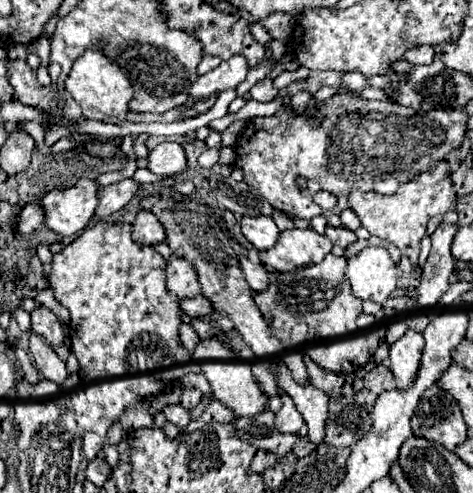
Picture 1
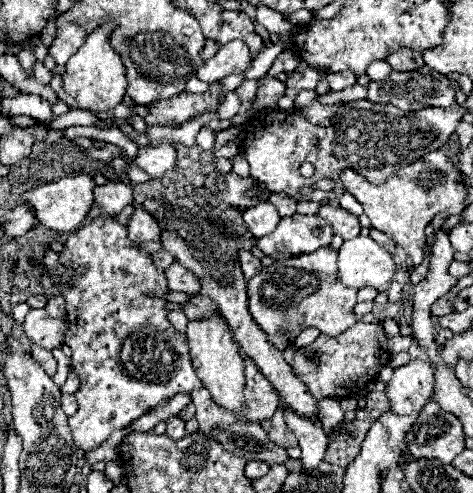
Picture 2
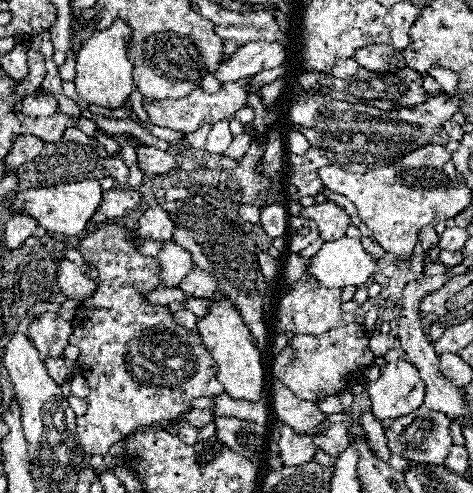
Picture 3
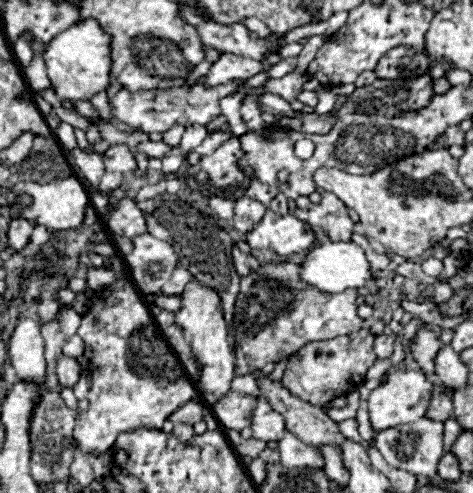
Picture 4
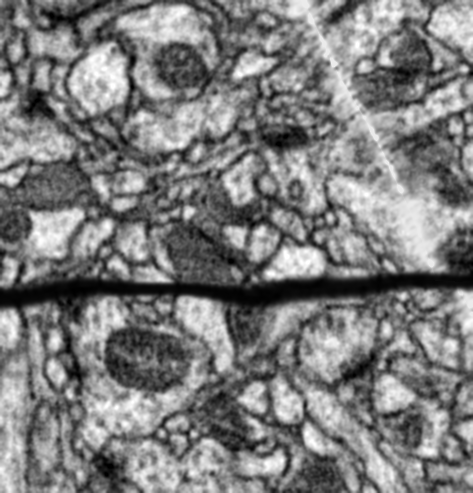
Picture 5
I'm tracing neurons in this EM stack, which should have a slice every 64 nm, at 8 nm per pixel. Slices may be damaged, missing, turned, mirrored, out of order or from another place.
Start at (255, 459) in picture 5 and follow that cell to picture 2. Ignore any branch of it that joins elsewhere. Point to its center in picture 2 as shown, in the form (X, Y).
(266, 487)

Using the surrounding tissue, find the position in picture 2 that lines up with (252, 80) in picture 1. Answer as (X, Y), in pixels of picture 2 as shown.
(252, 71)

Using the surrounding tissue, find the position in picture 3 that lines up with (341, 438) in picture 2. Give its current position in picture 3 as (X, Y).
(329, 437)

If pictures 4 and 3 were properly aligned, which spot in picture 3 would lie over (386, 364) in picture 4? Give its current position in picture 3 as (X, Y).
(377, 360)

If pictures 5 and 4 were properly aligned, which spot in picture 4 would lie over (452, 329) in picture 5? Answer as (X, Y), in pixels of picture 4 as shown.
(447, 342)

